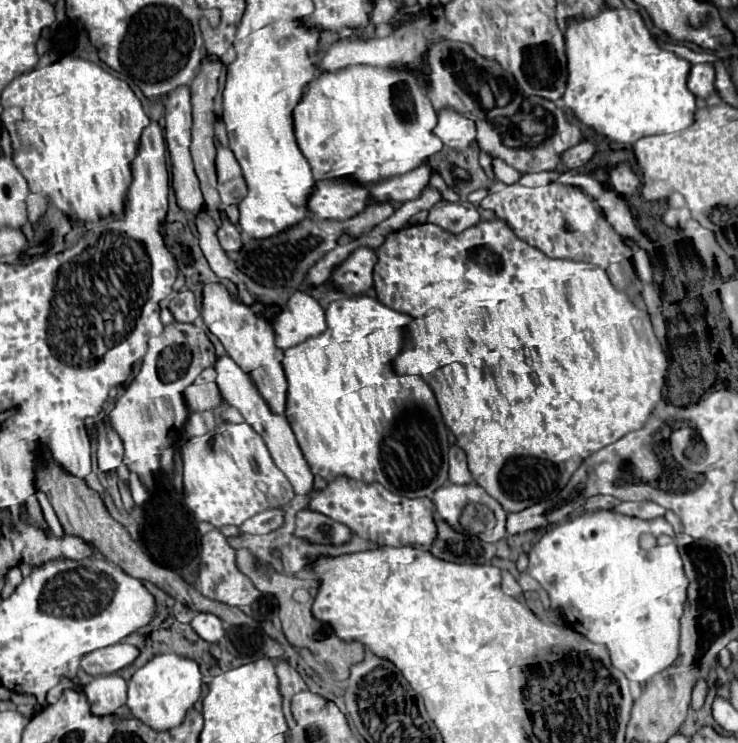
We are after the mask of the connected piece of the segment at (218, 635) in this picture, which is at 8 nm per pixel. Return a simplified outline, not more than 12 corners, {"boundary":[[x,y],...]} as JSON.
{"boundary":[[196,614],[190,626],[212,644],[224,636],[222,620],[214,614]]}

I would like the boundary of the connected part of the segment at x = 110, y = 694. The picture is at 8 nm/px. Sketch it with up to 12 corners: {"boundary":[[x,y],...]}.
{"boundary":[[98,676],[82,690],[94,716],[126,704],[126,680]]}

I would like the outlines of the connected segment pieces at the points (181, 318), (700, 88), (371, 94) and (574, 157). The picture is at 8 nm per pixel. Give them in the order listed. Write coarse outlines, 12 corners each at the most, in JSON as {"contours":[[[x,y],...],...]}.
{"contours":[[[188,288],[172,300],[170,310],[178,322],[194,322],[200,312]],[[692,64],[688,90],[708,98],[716,90],[712,64]],[[350,66],[292,112],[314,180],[376,184],[442,150],[416,76]],[[580,142],[562,154],[568,166],[582,166],[592,158],[594,144]]]}

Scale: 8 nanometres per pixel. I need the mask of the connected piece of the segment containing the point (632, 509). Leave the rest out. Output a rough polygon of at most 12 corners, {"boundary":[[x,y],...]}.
{"boundary":[[620,502],[618,514],[634,518],[664,516],[656,502]]}

